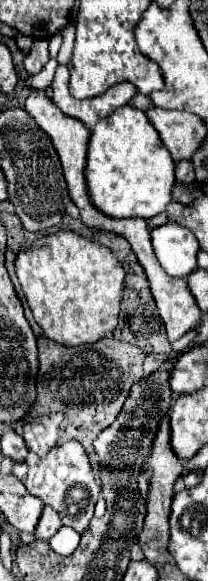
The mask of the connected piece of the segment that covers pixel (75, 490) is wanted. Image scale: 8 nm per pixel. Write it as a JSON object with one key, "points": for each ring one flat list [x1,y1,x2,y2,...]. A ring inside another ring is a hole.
{"points":[[66,441,54,447,48,457,38,459,36,465,30,461,24,485,30,495,42,499,46,505,54,507,60,513,62,525,76,529,80,535,88,529,88,523,94,517,94,505,100,495,100,485,94,481,88,455,78,441]]}

